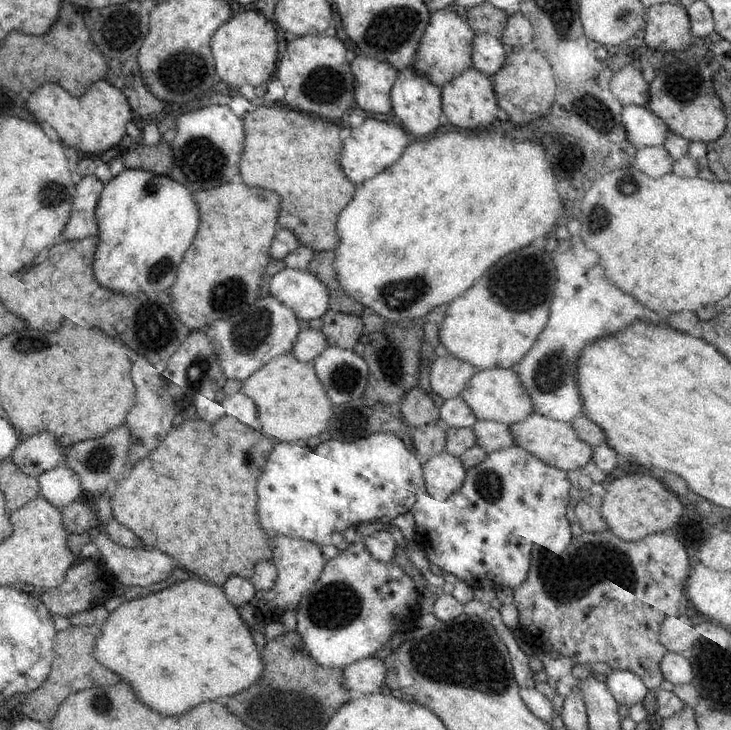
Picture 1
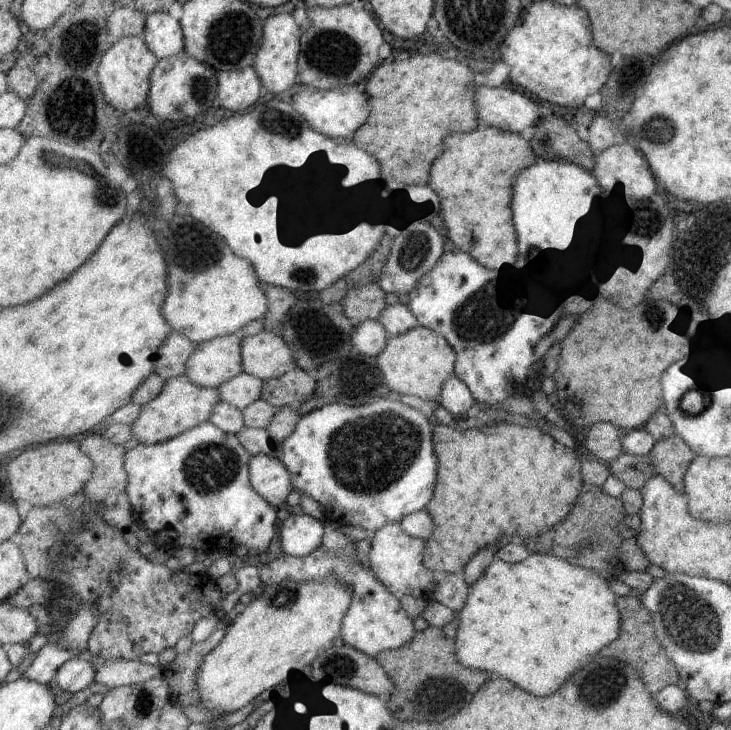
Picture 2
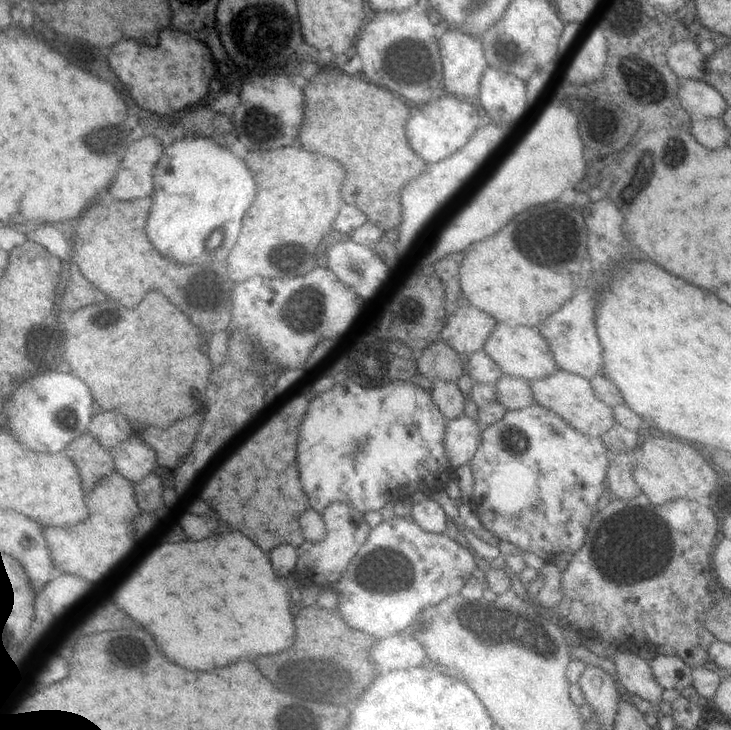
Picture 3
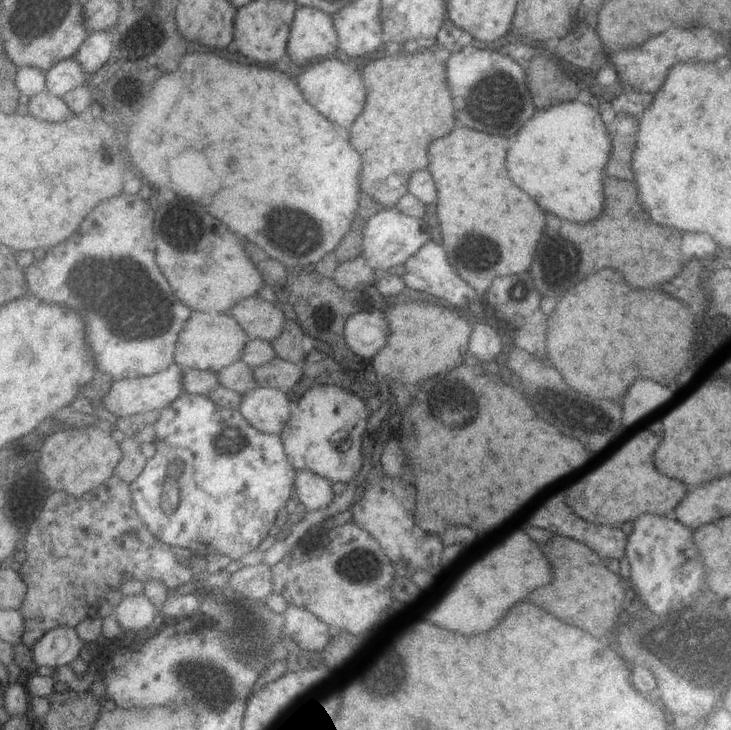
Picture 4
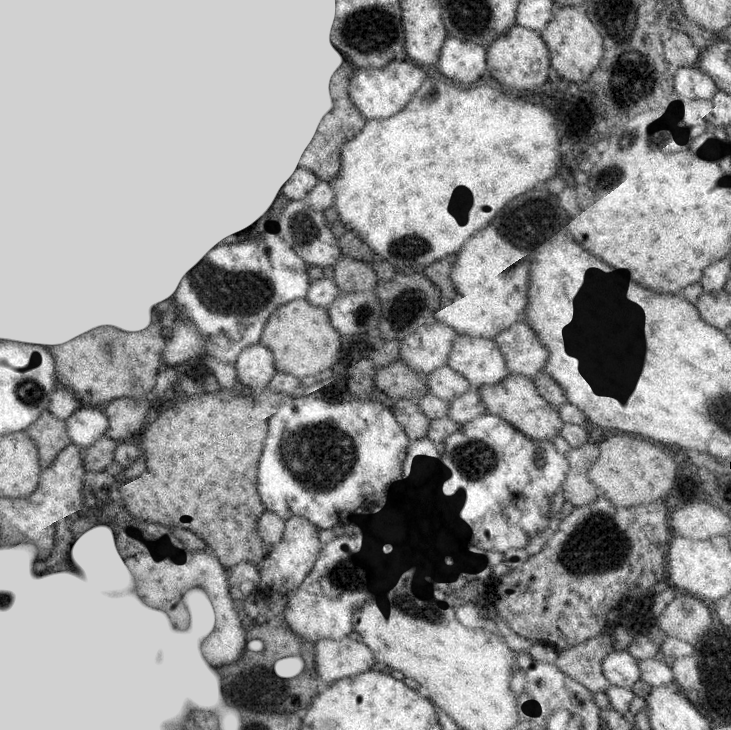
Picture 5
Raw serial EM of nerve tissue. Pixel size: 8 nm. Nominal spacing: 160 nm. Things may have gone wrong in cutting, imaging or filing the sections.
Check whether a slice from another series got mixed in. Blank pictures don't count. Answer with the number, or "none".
none

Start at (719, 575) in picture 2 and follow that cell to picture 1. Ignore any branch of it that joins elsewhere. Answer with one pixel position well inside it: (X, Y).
(38, 552)

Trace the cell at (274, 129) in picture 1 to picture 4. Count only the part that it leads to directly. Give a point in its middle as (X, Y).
(408, 103)

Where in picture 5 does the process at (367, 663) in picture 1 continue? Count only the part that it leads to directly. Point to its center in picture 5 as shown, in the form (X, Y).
(338, 659)

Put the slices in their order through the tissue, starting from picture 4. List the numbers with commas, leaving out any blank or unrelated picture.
4, 1, 3, 5, 2

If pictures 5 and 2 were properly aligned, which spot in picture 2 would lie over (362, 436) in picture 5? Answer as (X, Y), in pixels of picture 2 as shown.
(319, 439)

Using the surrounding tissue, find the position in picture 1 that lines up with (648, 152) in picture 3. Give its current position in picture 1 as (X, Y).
(600, 187)

